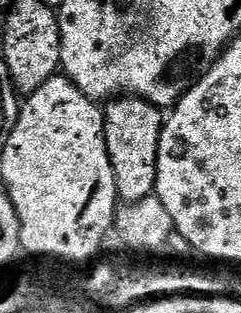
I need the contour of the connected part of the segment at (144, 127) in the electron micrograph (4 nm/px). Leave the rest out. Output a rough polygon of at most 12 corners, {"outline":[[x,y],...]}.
{"outline":[[127,95],[103,110],[116,196],[156,191],[165,114]]}

